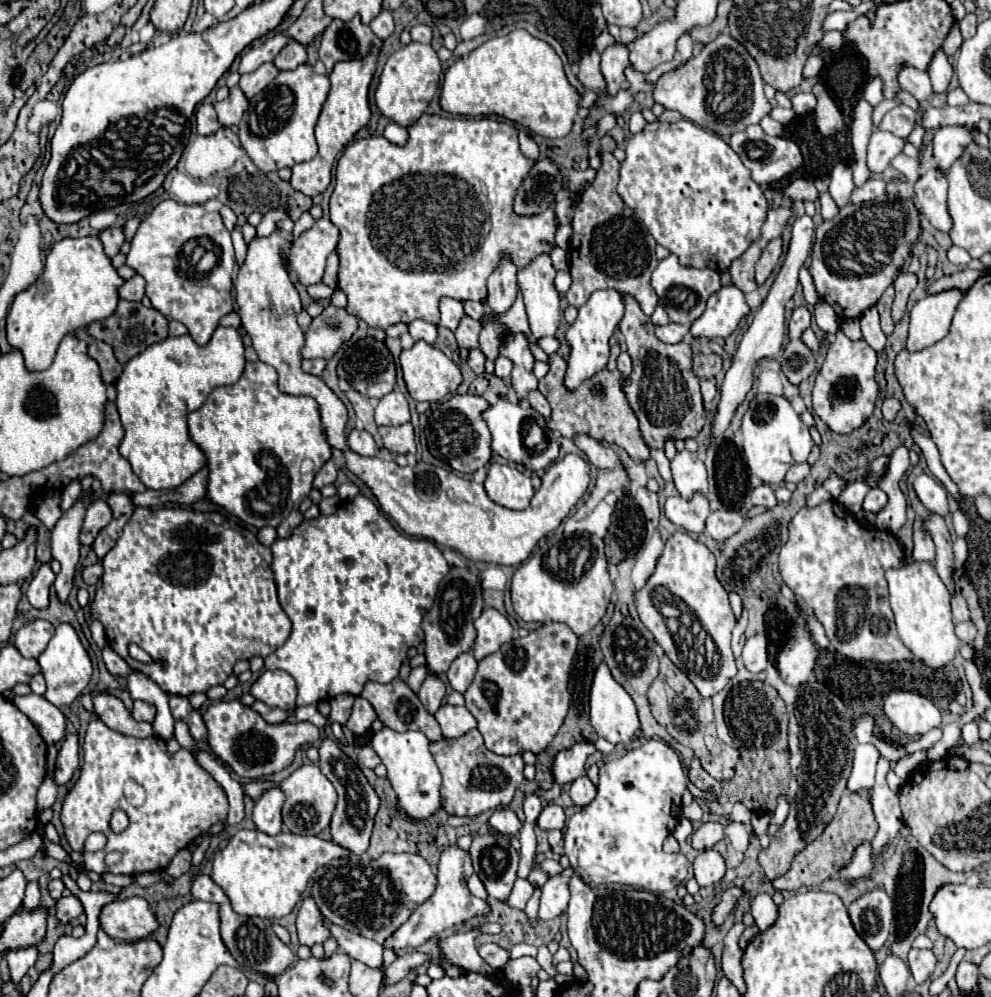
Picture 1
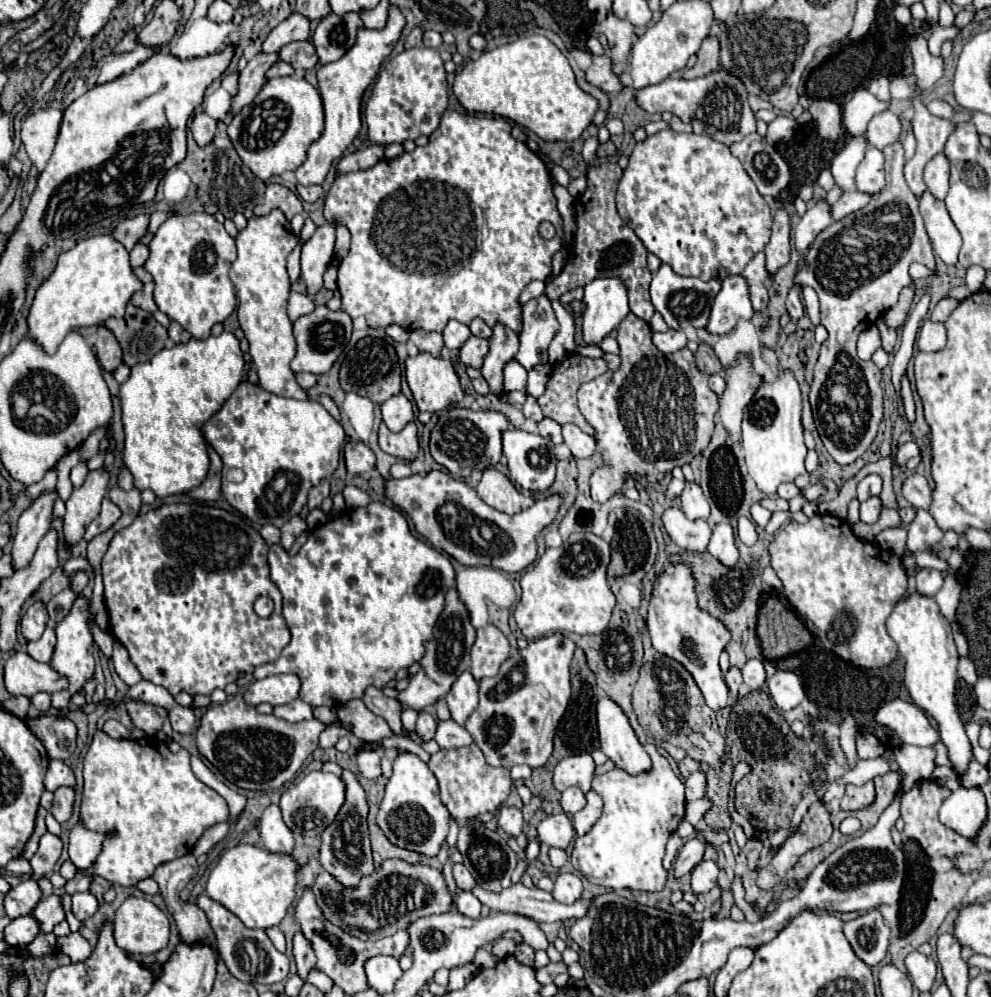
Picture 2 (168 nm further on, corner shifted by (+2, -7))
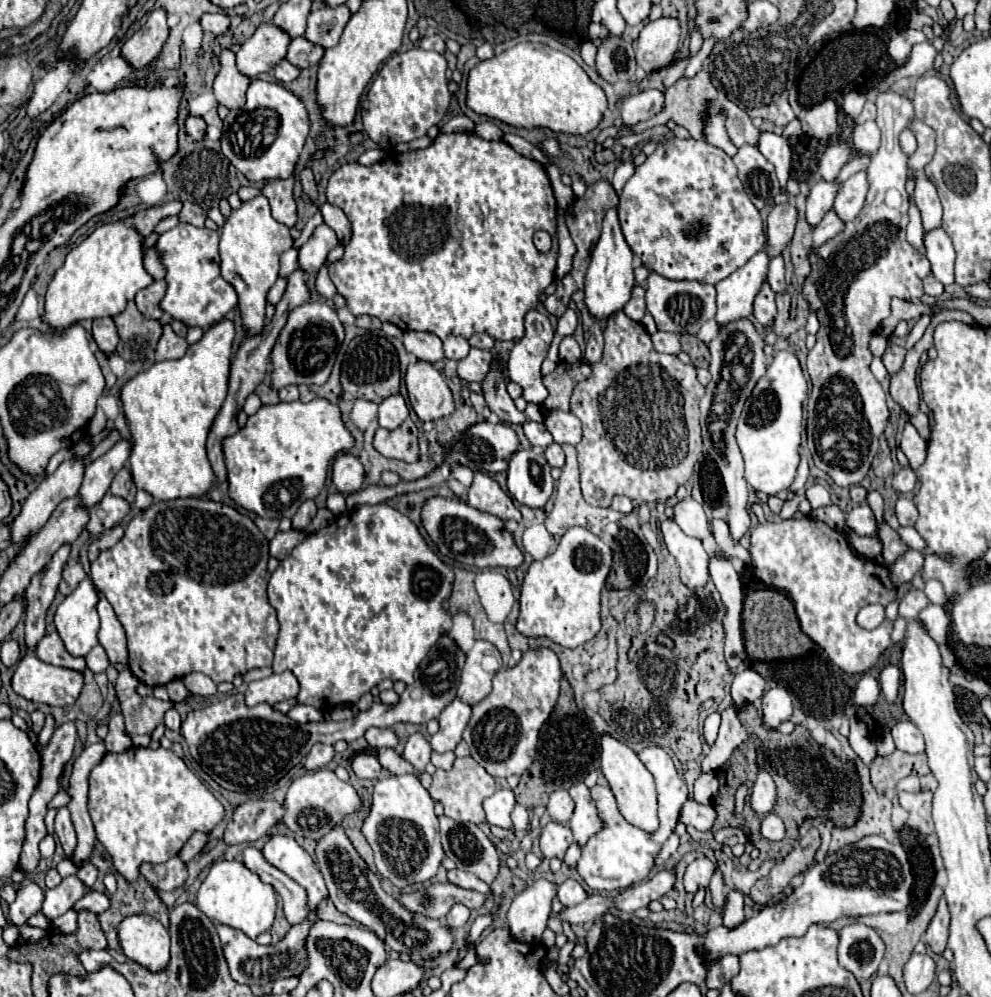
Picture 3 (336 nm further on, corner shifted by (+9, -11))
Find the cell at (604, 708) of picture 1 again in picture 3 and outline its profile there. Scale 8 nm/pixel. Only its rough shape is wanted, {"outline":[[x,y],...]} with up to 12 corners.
{"outline":[[602,735],[602,773],[618,811],[658,829],[654,779],[626,743]]}

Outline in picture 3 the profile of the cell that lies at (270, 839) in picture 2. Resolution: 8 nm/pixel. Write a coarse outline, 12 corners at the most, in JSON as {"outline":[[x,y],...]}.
{"outline":[[272,835],[262,853],[306,889],[310,911],[328,897],[314,859],[292,837]]}

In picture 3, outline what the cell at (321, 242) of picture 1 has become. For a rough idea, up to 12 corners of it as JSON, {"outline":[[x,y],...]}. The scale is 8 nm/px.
{"outline":[[326,223],[298,251],[300,269],[318,273],[338,241]]}

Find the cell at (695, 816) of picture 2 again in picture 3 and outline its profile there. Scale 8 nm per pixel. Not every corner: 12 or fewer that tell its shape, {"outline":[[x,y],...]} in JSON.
{"outline":[[714,773],[694,781],[694,801],[708,805],[718,793]]}

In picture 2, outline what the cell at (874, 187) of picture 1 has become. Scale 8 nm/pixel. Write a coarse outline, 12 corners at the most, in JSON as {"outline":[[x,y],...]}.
{"outline":[[847,191],[833,205],[833,219],[843,219],[871,201],[869,193]]}

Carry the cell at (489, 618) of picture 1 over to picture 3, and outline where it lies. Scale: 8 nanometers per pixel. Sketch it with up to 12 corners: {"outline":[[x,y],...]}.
{"outline":[[488,641],[466,655],[458,697],[466,705],[484,701],[502,657]]}

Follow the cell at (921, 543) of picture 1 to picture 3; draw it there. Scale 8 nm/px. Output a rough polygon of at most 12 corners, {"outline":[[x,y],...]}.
{"outline":[[908,591],[898,605],[898,615],[914,621],[928,605],[922,591]]}

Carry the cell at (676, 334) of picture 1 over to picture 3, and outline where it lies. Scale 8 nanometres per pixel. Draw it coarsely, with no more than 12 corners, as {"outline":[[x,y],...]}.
{"outline":[[656,331],[652,335],[658,353],[678,355],[680,339],[676,333]]}

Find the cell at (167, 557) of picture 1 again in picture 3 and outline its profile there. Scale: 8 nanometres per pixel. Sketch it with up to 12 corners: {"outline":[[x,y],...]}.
{"outline":[[152,503],[92,561],[150,687],[272,665],[268,539]]}

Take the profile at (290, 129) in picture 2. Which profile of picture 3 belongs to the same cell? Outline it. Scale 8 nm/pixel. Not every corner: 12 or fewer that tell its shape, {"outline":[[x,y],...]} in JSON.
{"outline":[[256,79],[222,153],[250,181],[288,179],[310,133],[302,101]]}

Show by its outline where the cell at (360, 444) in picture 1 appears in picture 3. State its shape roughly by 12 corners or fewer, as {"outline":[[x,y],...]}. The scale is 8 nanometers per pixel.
{"outline":[[350,453],[332,465],[332,483],[344,495],[362,489],[364,467]]}

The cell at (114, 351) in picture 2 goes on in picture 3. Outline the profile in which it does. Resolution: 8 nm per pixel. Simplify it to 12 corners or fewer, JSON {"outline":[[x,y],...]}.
{"outline":[[112,317],[94,319],[92,337],[108,355],[120,337]]}

